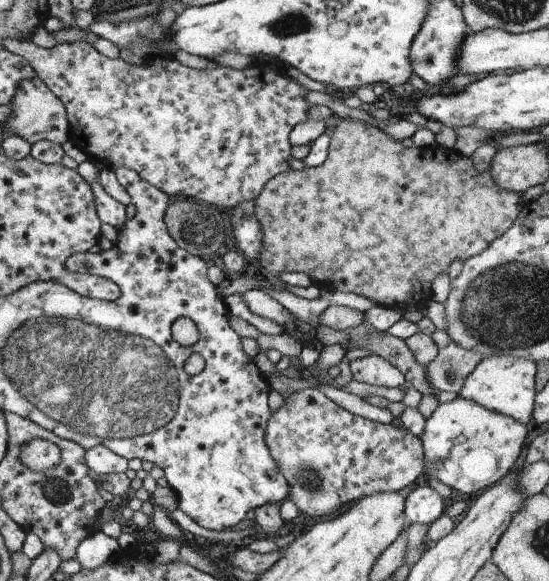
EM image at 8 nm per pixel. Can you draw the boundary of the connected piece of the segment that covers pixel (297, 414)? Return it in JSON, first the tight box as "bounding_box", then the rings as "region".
{"bounding_box":[266,388,425,516],"region":[[[304,388],[303,390],[298,390],[296,393],[292,393],[292,395],[284,401],[282,407],[272,413],[272,417],[270,417],[268,425],[266,425],[266,445],[268,445],[268,449],[270,449],[270,453],[272,453],[272,459],[276,461],[277,467],[280,469],[280,473],[282,473],[286,481],[288,481],[289,500],[293,501],[302,513],[314,516],[336,513],[345,503],[360,501],[362,497],[368,497],[368,495],[372,495],[373,493],[396,493],[397,491],[402,491],[405,487],[410,487],[412,483],[416,482],[416,479],[420,477],[420,473],[424,471],[425,465],[421,438],[415,436],[412,432],[406,433],[406,431],[402,431],[402,429],[398,429],[398,427],[392,427],[389,424],[352,414],[340,407],[340,405],[334,403],[334,401],[326,397],[322,391],[316,388]]]}

